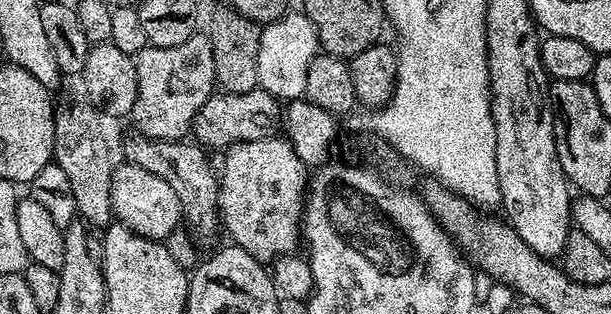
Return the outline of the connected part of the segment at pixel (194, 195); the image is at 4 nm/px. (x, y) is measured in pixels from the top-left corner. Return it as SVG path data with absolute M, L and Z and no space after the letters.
M135 137L124 143L123 158L154 173L174 189L182 208L182 219L201 240L208 239L222 227L220 218L220 180L217 168L208 160L209 152L195 141L178 139L145 139Z

